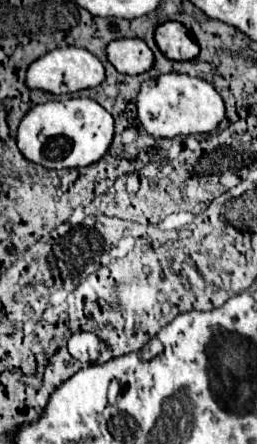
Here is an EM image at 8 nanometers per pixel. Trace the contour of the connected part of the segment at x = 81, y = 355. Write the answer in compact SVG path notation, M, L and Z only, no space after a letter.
M81 331L69 337L69 353L83 365L99 359L99 339L93 333Z

